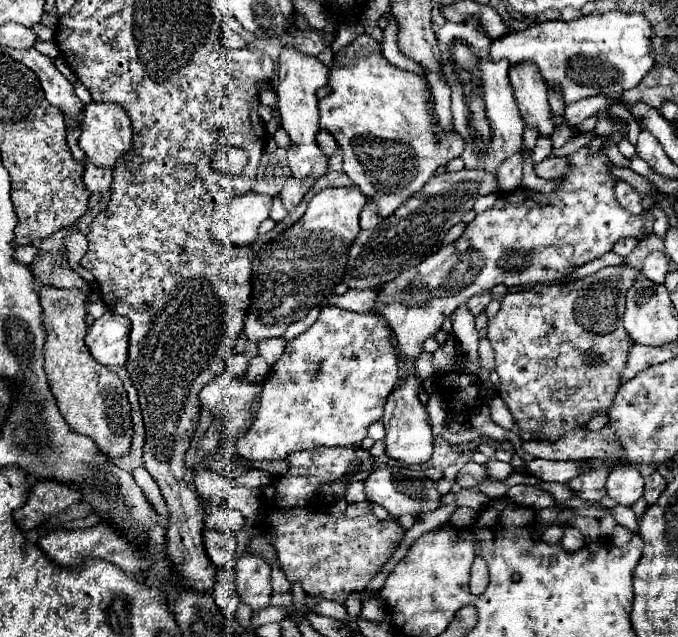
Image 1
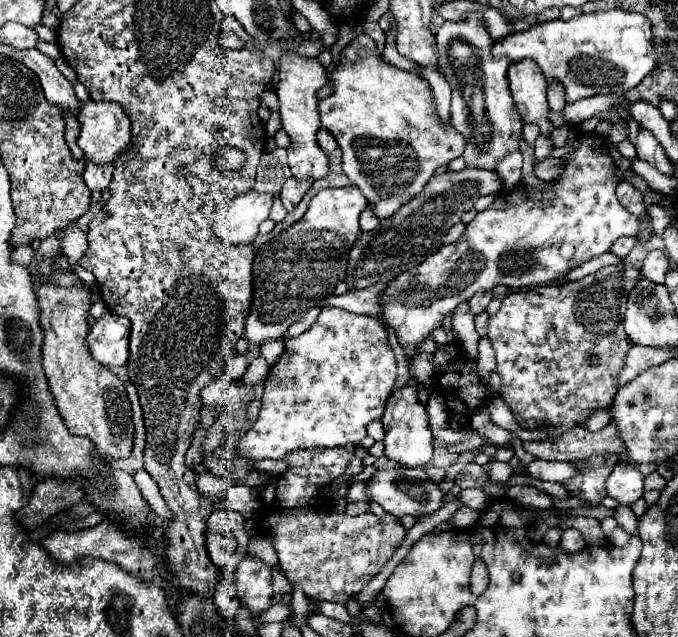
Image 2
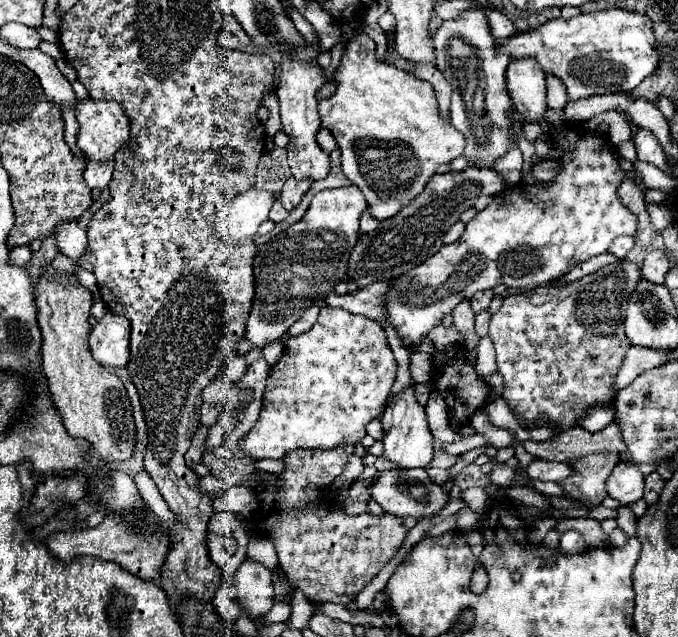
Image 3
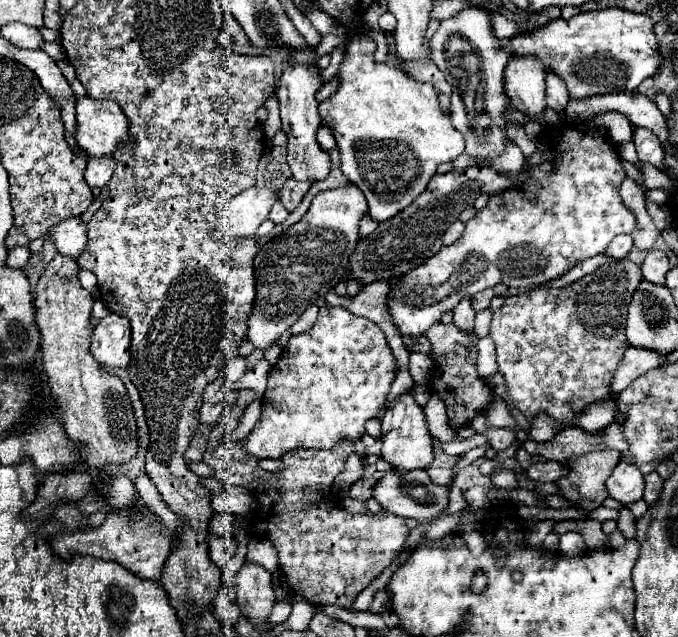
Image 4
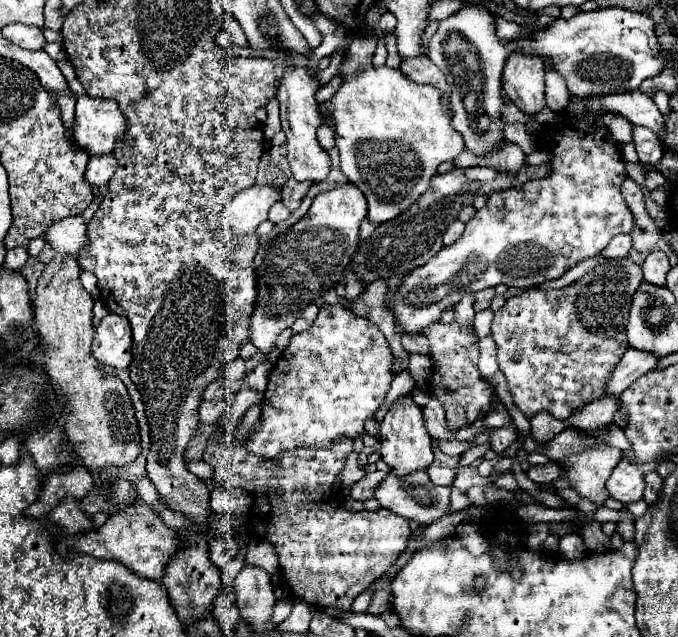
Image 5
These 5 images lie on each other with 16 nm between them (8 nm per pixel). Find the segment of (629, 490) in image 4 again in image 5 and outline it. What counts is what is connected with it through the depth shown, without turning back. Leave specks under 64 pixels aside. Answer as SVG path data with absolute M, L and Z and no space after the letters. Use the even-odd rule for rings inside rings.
M622 458L614 468L612 476L608 478L606 488L610 496L620 500L622 504L636 502L642 498L644 492L644 472L636 462Z

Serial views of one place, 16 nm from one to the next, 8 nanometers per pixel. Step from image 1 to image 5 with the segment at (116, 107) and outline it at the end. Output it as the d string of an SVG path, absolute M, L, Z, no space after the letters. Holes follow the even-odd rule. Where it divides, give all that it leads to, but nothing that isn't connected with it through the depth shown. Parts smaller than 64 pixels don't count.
M82 94L74 108L74 140L90 152L90 156L112 152L116 138L126 130L120 108L106 98L90 98Z

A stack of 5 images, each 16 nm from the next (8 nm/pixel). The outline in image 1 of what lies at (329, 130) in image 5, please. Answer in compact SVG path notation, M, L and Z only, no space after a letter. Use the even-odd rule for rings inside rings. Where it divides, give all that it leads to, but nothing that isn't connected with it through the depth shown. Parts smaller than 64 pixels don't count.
M318 130L318 134L316 134L316 140L318 140L318 146L320 146L320 150L330 158L332 156L332 152L338 148L338 144L336 144L336 140L334 140L334 136L330 134L330 132L326 132L326 130Z

